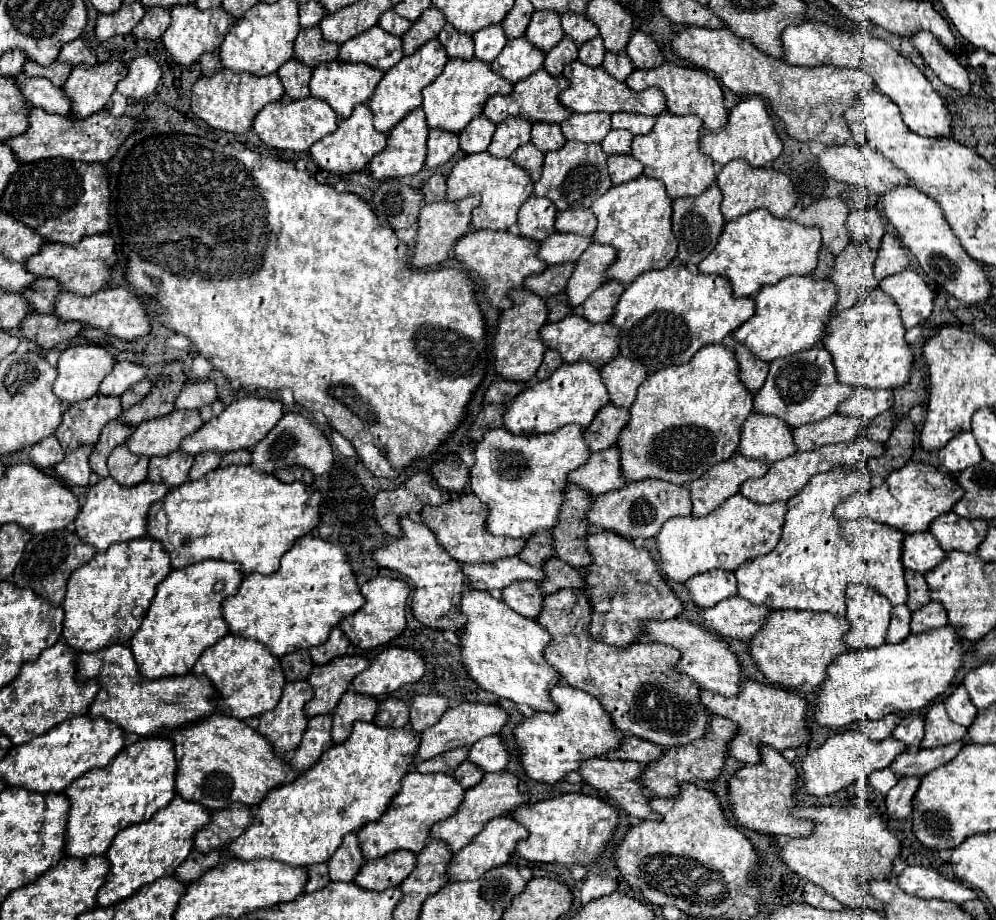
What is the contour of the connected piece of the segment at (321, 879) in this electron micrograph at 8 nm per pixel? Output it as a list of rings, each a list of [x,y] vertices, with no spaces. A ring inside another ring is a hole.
[[[324,863],[310,865],[310,867],[306,867],[306,871],[308,871],[308,881],[306,881],[304,891],[318,891],[318,889],[322,889],[330,881],[328,867]]]

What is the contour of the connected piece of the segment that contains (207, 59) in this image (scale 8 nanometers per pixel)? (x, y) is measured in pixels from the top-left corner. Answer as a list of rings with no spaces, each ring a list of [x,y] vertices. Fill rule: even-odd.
[[[212,51],[212,53],[204,53],[204,57],[200,57],[198,65],[200,65],[200,73],[202,73],[204,77],[210,77],[210,75],[222,71],[222,65],[220,65],[220,61],[218,61],[216,51]]]

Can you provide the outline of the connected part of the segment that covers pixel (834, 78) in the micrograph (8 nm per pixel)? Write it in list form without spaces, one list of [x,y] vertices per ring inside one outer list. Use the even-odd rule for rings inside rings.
[[[684,27],[674,33],[672,49],[678,57],[690,61],[698,69],[714,73],[716,79],[732,93],[760,95],[762,99],[766,99],[776,117],[784,121],[786,133],[796,141],[818,141],[822,145],[846,143],[850,139],[850,129],[842,119],[844,109],[848,109],[858,97],[874,89],[870,75],[864,75],[858,69],[832,65],[788,65],[782,59],[760,53],[752,43],[736,37],[726,27]]]

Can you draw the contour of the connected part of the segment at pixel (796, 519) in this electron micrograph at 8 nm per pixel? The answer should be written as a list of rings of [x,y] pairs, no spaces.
[[[840,467],[830,469],[828,473],[818,473],[804,485],[804,491],[796,493],[796,497],[790,497],[786,501],[788,511],[786,511],[786,521],[782,527],[782,537],[772,549],[772,553],[766,553],[764,557],[754,557],[752,561],[744,561],[734,575],[738,579],[738,595],[754,605],[762,605],[770,611],[776,609],[798,609],[798,611],[826,611],[832,613],[834,617],[846,617],[846,585],[848,585],[848,565],[852,557],[850,545],[842,539],[840,535],[840,521],[834,517],[834,507],[842,503],[846,497],[858,491],[870,491],[870,473],[866,469],[858,471],[842,471]]]

